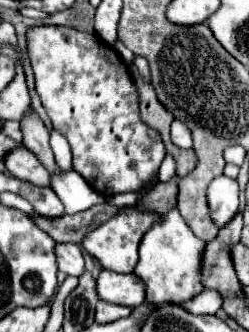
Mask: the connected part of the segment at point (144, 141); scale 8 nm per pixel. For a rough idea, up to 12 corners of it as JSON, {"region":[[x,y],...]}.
{"region":[[33,27],[37,93],[101,195],[157,179],[165,145],[95,33]]}

